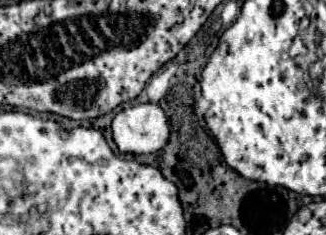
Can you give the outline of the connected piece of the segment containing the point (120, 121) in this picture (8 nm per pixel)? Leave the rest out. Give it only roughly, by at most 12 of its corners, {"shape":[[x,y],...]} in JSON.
{"shape":[[157,104],[119,110],[111,122],[121,154],[155,154],[169,138]]}

